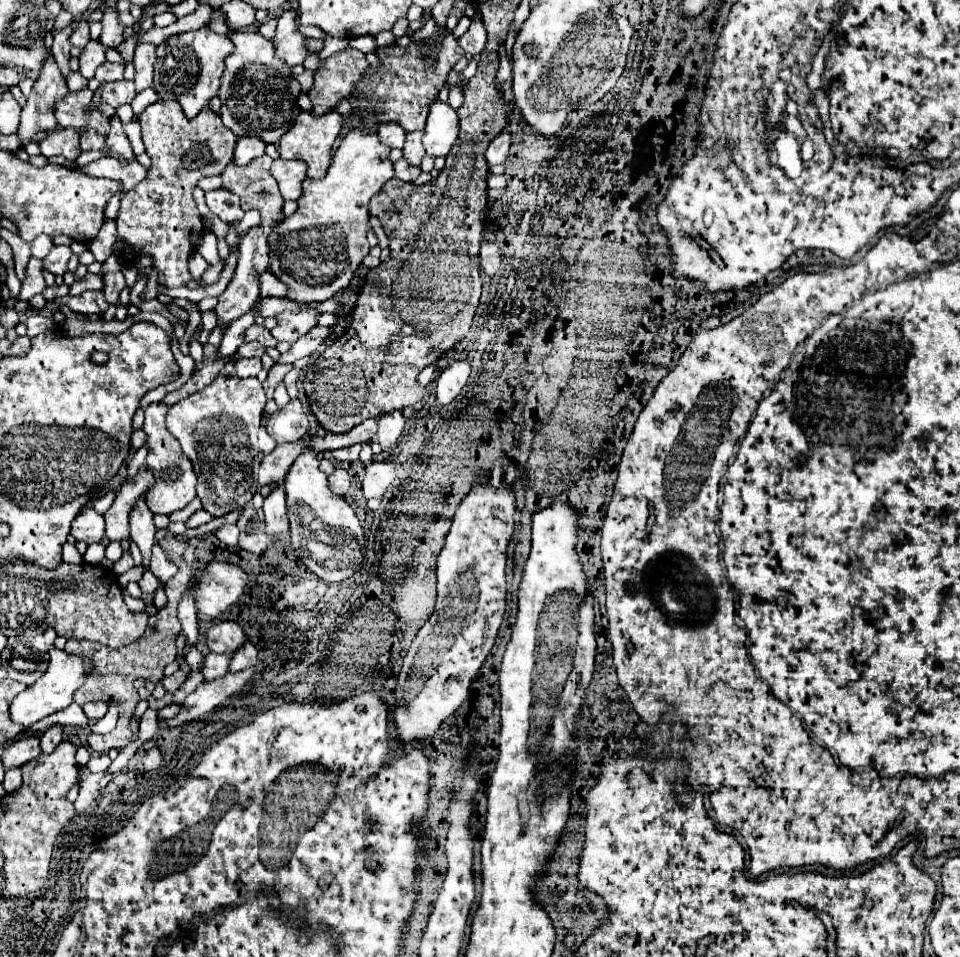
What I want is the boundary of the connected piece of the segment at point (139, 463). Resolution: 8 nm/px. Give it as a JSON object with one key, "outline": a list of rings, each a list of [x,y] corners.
{"outline":[[[141,447],[133,453],[133,457],[127,465],[127,477],[123,481],[131,481],[131,477],[135,477],[135,473],[139,473],[139,469],[145,465],[145,457],[147,457],[147,447]]]}

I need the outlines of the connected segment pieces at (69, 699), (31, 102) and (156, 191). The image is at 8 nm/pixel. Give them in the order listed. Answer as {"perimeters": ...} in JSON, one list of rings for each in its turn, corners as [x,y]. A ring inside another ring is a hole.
{"perimeters":[[[[55,647],[49,649],[49,655],[51,659],[49,659],[49,669],[45,671],[45,675],[35,685],[27,687],[21,695],[17,695],[11,703],[11,719],[15,723],[21,723],[23,727],[29,727],[31,723],[41,721],[43,717],[69,707],[73,703],[73,693],[83,685],[81,679],[89,675],[93,669],[91,659],[79,659],[79,655],[69,655]]],[[[49,57],[47,65],[43,65],[41,75],[35,81],[33,91],[27,100],[17,85],[12,86],[8,91],[23,108],[21,125],[17,129],[21,147],[31,143],[35,133],[49,131],[49,129],[53,129],[53,125],[57,125],[55,99],[61,99],[69,93],[69,89],[65,85],[65,77],[59,73],[59,67],[55,65],[53,57]]],[[[157,101],[141,115],[145,153],[151,157],[147,177],[123,193],[119,213],[115,217],[117,237],[125,243],[123,265],[131,265],[135,257],[149,255],[153,267],[165,277],[167,287],[181,287],[191,281],[189,257],[197,249],[203,235],[203,219],[193,201],[193,189],[201,177],[221,175],[233,159],[235,133],[221,123],[211,109],[203,109],[195,119],[187,119],[177,101]]]]}

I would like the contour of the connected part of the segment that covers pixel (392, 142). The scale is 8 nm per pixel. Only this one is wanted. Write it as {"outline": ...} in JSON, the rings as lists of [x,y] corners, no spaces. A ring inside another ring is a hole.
{"outline":[[[385,123],[379,127],[379,139],[383,141],[383,145],[387,145],[389,149],[403,149],[405,143],[405,131],[395,125],[395,123]]]}

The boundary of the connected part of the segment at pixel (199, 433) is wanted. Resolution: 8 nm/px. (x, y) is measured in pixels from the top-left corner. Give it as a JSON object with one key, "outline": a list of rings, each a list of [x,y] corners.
{"outline":[[[229,361],[209,387],[177,401],[167,411],[167,431],[181,443],[183,453],[191,459],[197,475],[197,497],[203,509],[213,517],[223,517],[245,507],[259,489],[257,471],[261,451],[257,431],[265,403],[267,397],[259,379],[239,379],[233,361]]]}

